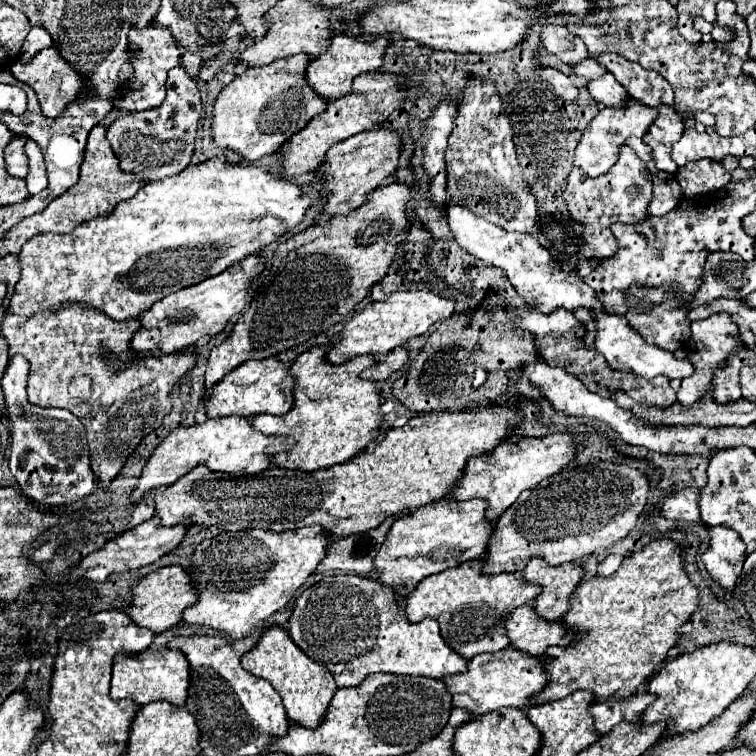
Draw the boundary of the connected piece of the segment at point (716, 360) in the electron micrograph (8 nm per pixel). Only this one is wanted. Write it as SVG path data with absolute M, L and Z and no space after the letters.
M712 314L704 320L692 322L692 336L690 342L686 346L688 352L688 360L694 366L694 374L688 376L686 380L682 380L682 386L678 390L678 402L684 406L692 406L694 402L698 402L700 390L708 390L712 386L712 376L716 374L716 368L720 368L720 364L724 362L724 356L728 356L728 352L734 352L736 348L742 348L742 340L738 334L738 326L732 322L732 318L728 314Z

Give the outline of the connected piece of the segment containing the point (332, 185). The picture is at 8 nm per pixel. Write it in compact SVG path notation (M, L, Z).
M372 128L360 132L328 150L326 162L318 168L324 174L324 186L330 190L324 214L348 214L366 202L366 196L376 190L384 178L392 176L398 168L402 150L402 136L390 128Z

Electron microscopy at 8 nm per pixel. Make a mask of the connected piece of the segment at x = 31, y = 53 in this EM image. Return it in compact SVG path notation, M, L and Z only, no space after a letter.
M36 26L36 28L32 28L30 34L26 36L18 60L20 60L22 64L26 64L26 62L30 62L42 48L50 48L50 46L52 46L52 38L46 34L44 28Z

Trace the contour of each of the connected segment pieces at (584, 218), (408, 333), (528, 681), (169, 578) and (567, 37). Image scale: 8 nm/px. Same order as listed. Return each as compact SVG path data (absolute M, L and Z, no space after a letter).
M622 148L618 162L602 176L588 178L578 167L573 167L568 177L564 200L568 206L568 212L572 214L572 220L584 226L584 240L586 248L582 250L584 258L610 258L616 254L616 244L610 226L617 222L636 224L644 218L648 218L648 200L652 200L652 176L646 168L646 164L632 152L632 148Z
M422 290L422 292L394 292L384 302L374 302L368 308L354 314L340 332L340 338L334 340L332 350L328 350L328 360L332 364L344 364L354 356L362 354L388 354L398 346L404 346L408 340L422 336L438 320L446 320L454 314L454 298L444 298L440 294Z
M506 648L500 652L474 656L468 662L468 672L448 676L444 678L444 684L448 684L456 708L466 708L474 716L480 716L500 708L526 710L530 706L530 698L540 694L548 684L548 674L544 670L544 660L540 656L532 656L516 648Z
M166 566L160 568L156 572L150 572L142 582L138 582L134 586L134 600L132 606L128 610L128 614L132 616L132 620L138 626L150 628L154 634L160 634L168 628L178 626L182 620L182 612L196 604L196 600L200 598L200 594L192 588L192 580L190 576L184 572L182 566Z
M544 26L542 46L568 66L580 64L588 58L586 44L578 36L570 34L564 26Z

